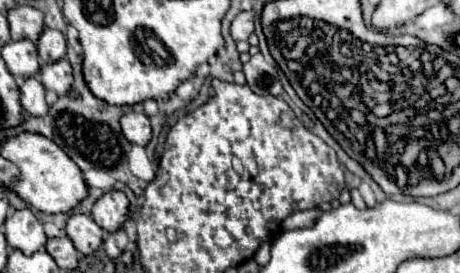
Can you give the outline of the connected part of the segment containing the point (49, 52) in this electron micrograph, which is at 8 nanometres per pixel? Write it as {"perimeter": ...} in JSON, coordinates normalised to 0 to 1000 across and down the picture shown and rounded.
{"perimeter":[[[96,106],[91,128],[83,136],[78,150],[78,172],[83,172],[83,209],[96,223],[96,231],[113,231],[113,223],[126,223],[143,201],[143,143],[130,114],[122,106]]]}

